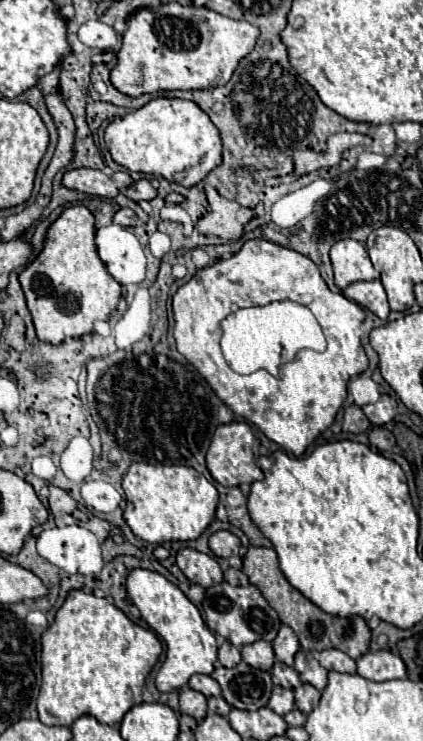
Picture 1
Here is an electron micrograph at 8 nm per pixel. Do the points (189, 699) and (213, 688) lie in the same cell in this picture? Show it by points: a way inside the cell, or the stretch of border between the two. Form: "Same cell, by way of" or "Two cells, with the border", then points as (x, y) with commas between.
Two cells, with the border (188, 684), (192, 689), (194, 689), (194, 691), (199, 691), (200, 693), (202, 693), (202, 695), (205, 695), (207, 698)

